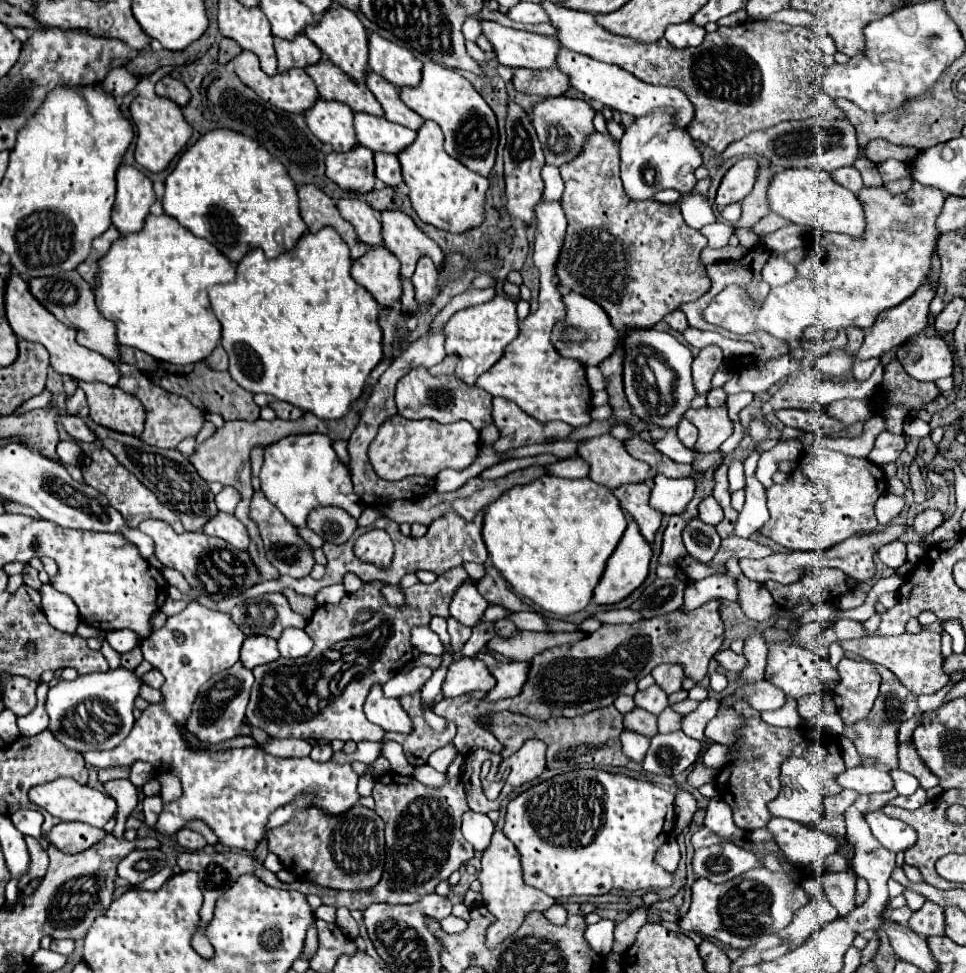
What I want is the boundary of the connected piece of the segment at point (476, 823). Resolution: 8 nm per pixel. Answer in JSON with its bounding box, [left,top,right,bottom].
[462,810,494,852]

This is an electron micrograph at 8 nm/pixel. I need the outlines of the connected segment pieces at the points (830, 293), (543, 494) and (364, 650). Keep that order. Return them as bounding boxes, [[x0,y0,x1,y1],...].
[[704,180,944,355],[482,474,626,616],[246,566,470,744]]

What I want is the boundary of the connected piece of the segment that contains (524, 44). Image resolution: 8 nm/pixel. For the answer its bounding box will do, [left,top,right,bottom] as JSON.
[480,20,560,70]

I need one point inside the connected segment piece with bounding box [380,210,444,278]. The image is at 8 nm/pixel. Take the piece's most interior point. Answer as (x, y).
(402, 237)

